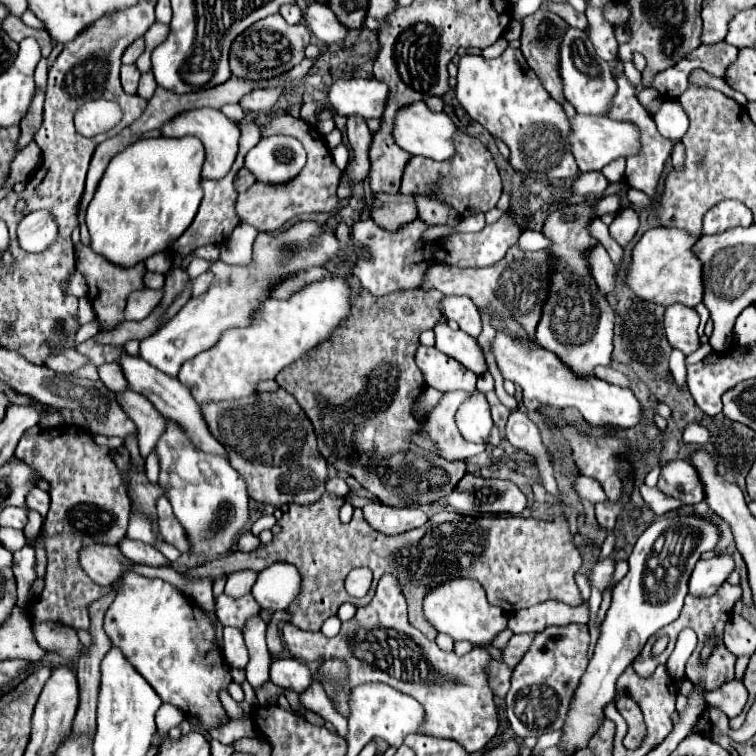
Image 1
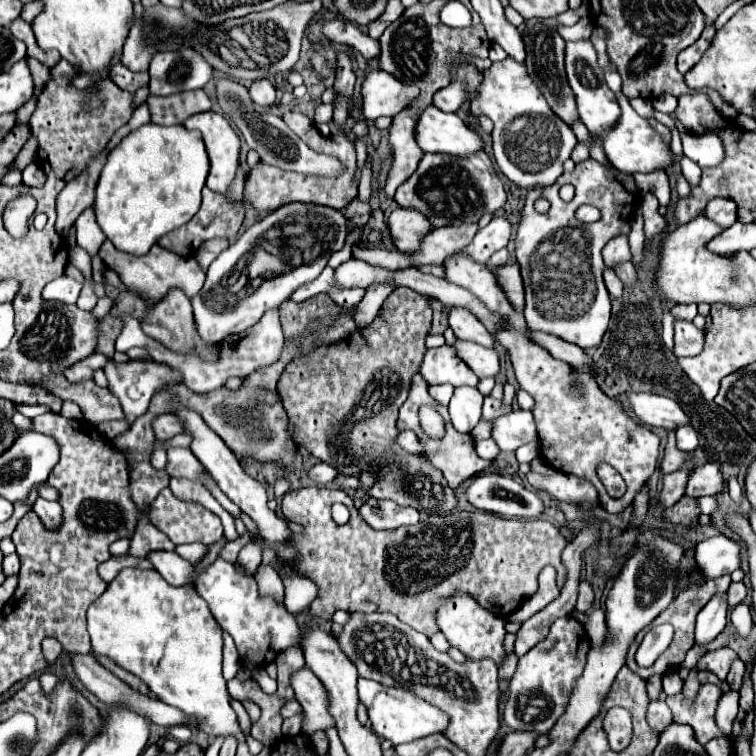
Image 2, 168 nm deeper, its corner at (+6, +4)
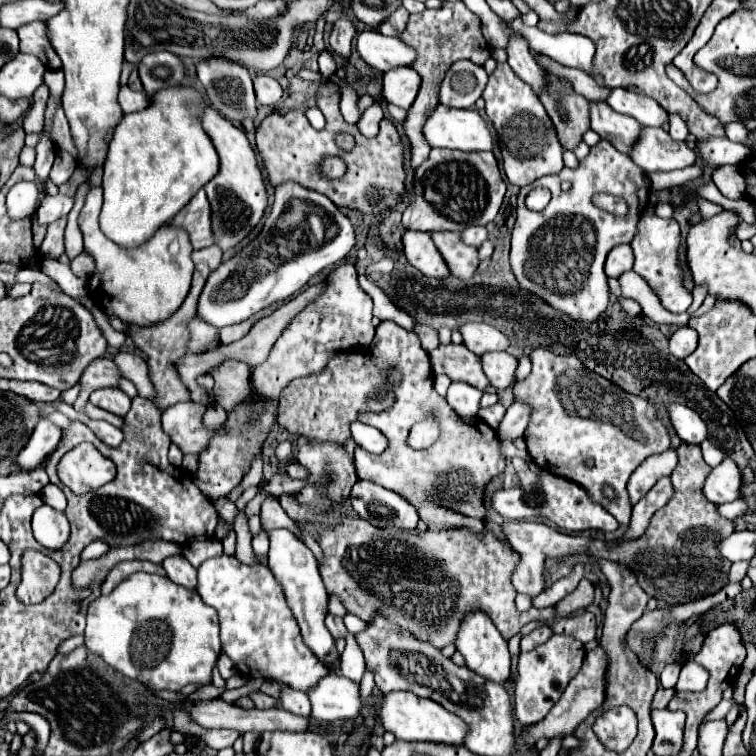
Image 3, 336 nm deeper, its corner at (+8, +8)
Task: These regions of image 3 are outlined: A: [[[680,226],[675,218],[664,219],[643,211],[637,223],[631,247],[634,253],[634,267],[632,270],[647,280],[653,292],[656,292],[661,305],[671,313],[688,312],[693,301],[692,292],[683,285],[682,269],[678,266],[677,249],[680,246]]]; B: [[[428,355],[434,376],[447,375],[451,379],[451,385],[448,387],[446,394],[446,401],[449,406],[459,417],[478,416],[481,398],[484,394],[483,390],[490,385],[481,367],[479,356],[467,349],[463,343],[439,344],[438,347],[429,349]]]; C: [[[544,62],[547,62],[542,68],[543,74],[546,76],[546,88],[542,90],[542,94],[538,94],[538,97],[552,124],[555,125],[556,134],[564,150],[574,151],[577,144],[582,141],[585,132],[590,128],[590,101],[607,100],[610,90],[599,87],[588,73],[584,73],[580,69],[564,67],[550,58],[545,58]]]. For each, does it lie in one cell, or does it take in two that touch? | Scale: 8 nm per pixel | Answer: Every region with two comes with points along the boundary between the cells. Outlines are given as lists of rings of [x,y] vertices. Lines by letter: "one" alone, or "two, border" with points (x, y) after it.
A: one
B: two, border (451, 382), (466, 382), (482, 392)
C: two, border (543, 66), (567, 79), (589, 101)

